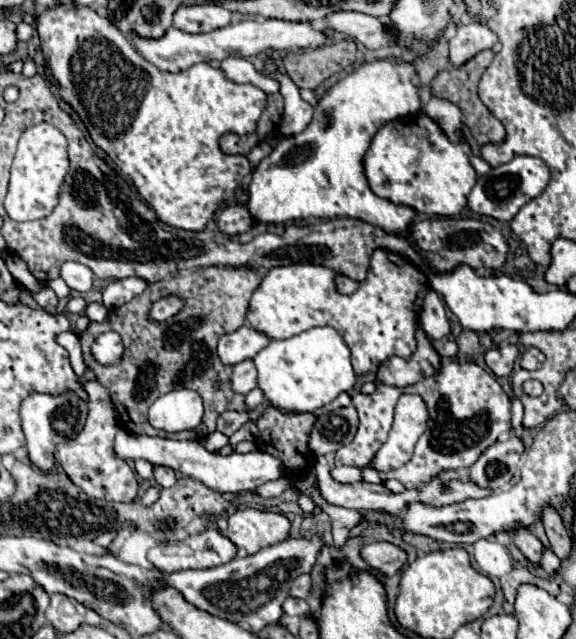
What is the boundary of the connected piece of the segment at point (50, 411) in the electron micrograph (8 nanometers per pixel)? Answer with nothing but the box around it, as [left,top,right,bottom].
[21,391,87,471]

